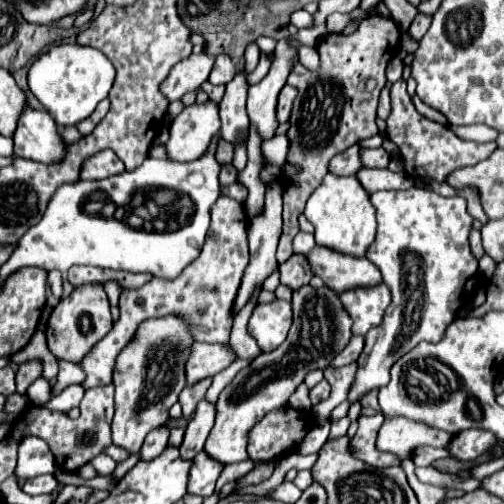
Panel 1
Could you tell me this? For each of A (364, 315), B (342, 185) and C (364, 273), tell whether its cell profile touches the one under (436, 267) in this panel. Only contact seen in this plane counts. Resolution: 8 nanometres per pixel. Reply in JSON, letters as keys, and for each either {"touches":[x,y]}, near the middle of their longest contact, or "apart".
{"A":{"touches":[386,308]},"B":{"touches":[376,223]},"C":{"touches":[375,266]}}

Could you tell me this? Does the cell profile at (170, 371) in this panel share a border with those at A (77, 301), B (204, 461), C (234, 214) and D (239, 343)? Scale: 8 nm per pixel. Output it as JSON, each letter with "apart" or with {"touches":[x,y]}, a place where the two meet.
{"A":"apart","B":"apart","C":{"touches":[138,331]},"D":"apart"}

